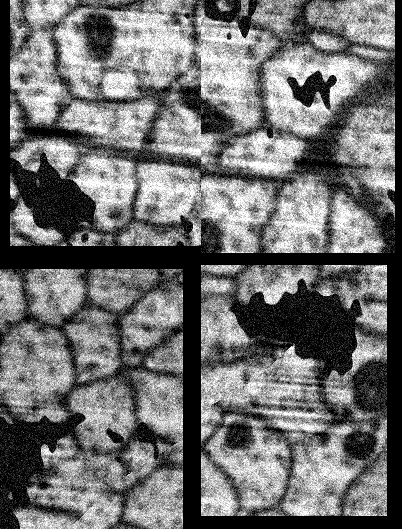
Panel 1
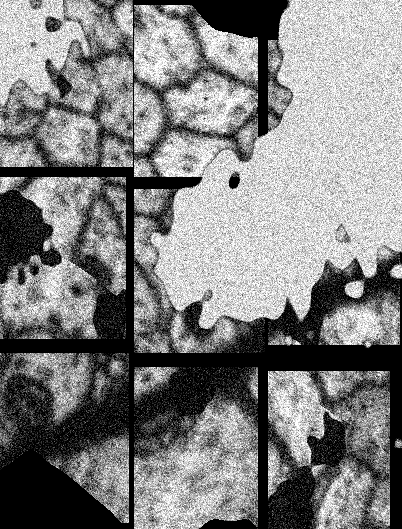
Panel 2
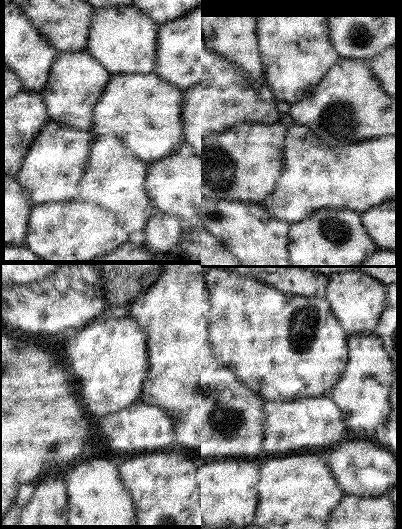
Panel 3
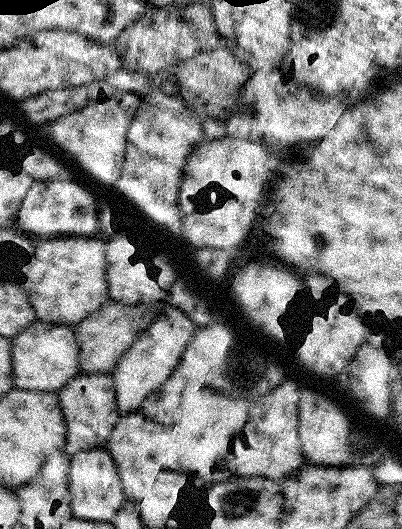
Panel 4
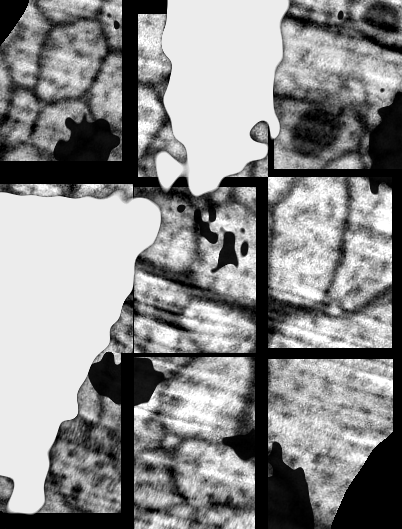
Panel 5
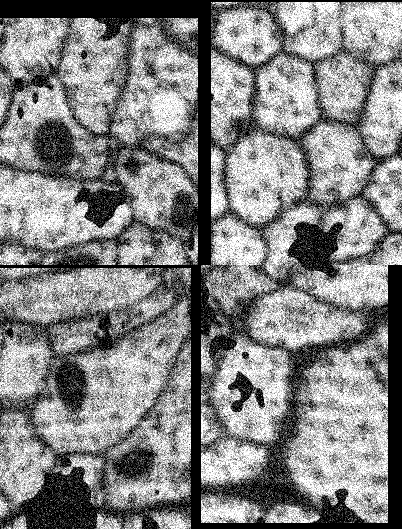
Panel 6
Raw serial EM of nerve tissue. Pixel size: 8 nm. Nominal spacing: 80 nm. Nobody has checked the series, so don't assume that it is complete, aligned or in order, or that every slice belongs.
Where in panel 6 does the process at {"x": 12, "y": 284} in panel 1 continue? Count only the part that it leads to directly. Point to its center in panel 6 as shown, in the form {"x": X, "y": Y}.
{"x": 218, "y": 107}

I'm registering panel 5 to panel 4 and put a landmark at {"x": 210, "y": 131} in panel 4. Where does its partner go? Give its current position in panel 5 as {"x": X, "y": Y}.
{"x": 175, "y": 438}

